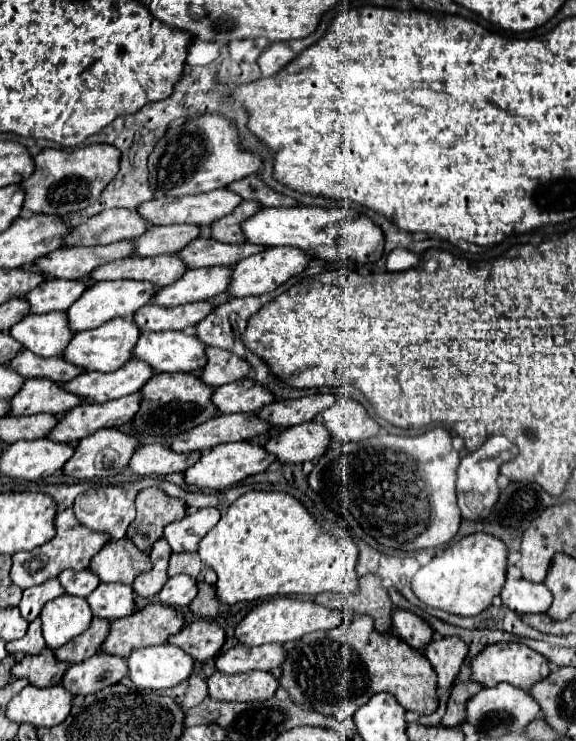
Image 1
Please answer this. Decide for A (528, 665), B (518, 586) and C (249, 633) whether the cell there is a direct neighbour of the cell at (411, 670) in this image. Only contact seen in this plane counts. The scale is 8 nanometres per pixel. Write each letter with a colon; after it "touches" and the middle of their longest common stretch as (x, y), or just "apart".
A: apart
B: apart
C: touches (317, 630)

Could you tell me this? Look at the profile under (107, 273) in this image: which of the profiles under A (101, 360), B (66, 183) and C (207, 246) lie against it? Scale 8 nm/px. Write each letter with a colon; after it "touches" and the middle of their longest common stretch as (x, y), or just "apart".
A: apart
B: apart
C: touches (181, 261)

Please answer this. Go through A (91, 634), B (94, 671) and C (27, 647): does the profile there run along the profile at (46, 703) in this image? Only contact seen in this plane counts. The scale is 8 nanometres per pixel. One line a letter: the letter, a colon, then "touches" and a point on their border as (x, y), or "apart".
A: apart
B: touches (66, 690)
C: apart

